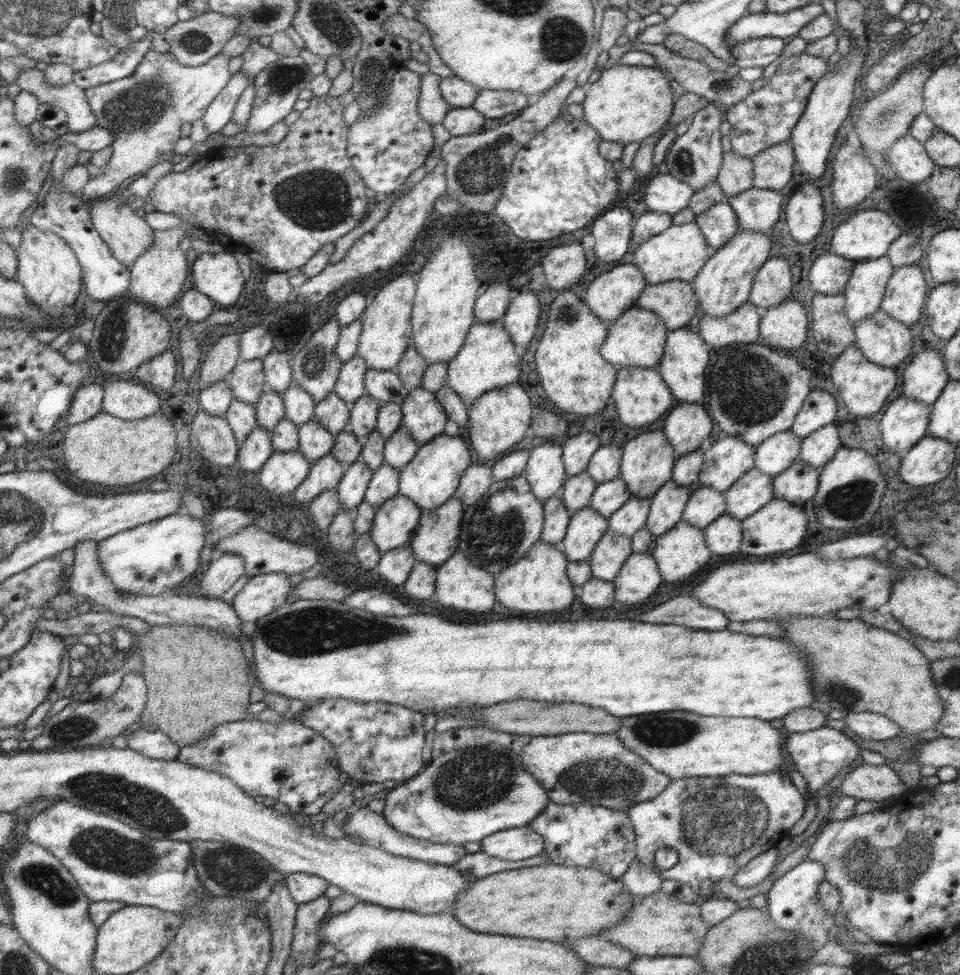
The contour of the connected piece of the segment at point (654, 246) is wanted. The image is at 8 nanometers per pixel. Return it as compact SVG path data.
M695 222L669 225L638 244L633 252L632 263L639 267L643 278L649 284L675 279L691 282L708 259L705 255L706 245L704 236Z

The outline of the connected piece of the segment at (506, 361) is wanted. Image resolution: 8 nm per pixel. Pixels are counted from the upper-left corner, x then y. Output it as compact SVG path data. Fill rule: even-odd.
M500 319L491 322L475 320L466 332L461 348L447 364L446 385L451 387L465 406L471 406L483 392L491 388L519 382L521 353L513 344L512 338Z

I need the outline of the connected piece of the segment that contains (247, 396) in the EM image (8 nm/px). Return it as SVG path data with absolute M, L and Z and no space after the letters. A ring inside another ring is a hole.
M241 360L225 377L225 382L235 400L257 406L259 396L265 391L264 375L260 360Z

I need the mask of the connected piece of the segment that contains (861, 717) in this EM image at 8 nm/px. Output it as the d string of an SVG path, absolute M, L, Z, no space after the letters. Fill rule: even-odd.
M875 712L846 713L842 721L844 726L865 740L893 739L902 731L900 726L897 726L885 715Z

